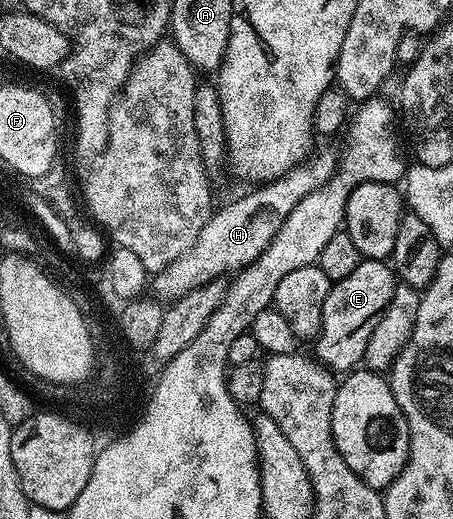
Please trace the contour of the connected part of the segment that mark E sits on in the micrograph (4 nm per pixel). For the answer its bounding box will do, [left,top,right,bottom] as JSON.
[314,258,397,374]

